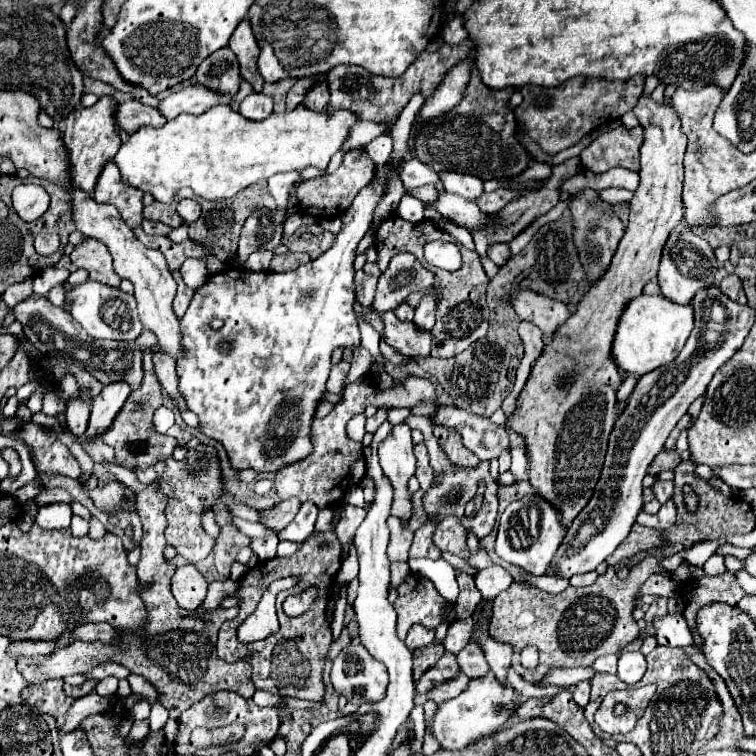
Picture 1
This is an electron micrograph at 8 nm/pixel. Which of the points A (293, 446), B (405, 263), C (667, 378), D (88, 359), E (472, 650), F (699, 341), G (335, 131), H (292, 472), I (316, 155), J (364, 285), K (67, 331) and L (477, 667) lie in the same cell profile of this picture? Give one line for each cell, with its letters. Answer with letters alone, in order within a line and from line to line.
A
B
C F
D K
E L
G I
H
J

